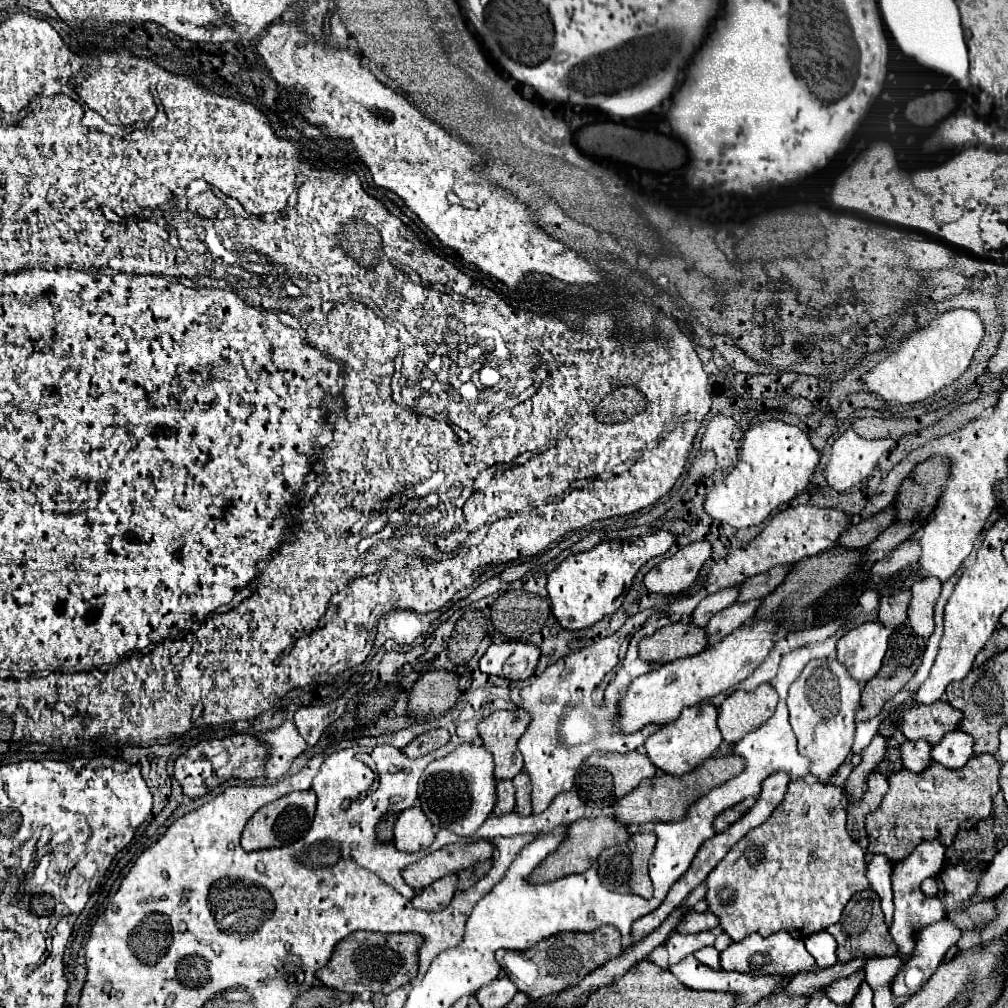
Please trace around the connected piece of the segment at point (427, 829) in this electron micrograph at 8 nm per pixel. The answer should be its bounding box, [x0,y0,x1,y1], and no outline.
[394,807,434,853]

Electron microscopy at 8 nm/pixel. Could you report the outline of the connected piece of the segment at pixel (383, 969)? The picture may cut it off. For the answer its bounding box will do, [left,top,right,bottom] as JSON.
[316,931,420,993]

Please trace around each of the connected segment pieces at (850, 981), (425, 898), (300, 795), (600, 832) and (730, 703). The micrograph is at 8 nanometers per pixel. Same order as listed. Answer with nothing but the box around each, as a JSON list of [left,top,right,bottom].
[[826,971,866,1005],[412,873,458,911],[242,791,316,851],[530,817,630,883],[718,683,778,743]]

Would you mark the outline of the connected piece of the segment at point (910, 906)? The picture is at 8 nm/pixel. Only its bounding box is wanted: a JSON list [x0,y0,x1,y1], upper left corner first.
[889,841,946,963]

